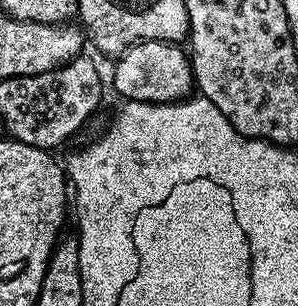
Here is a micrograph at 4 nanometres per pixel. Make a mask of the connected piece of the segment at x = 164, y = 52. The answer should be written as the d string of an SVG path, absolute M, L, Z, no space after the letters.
M137 42L116 59L113 86L131 102L180 102L194 93L193 64L180 45L171 42Z

